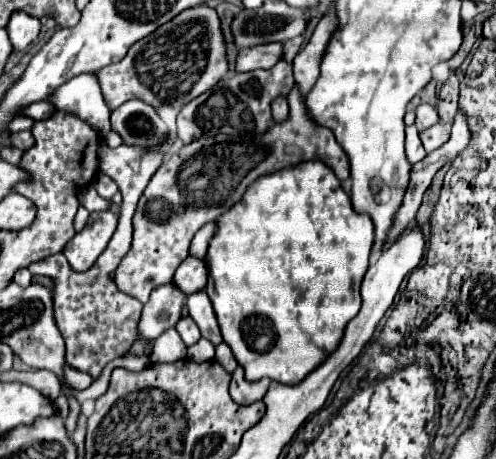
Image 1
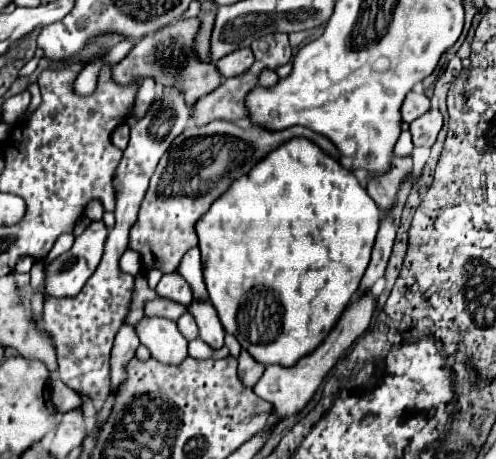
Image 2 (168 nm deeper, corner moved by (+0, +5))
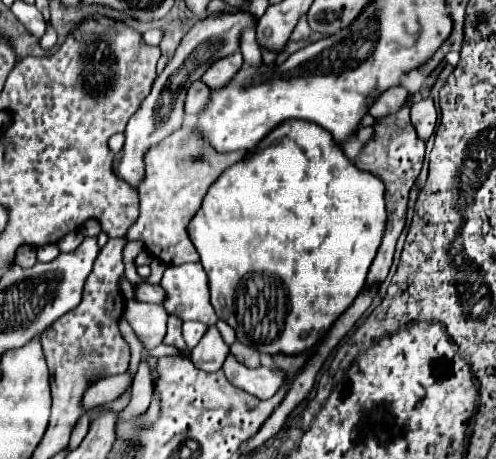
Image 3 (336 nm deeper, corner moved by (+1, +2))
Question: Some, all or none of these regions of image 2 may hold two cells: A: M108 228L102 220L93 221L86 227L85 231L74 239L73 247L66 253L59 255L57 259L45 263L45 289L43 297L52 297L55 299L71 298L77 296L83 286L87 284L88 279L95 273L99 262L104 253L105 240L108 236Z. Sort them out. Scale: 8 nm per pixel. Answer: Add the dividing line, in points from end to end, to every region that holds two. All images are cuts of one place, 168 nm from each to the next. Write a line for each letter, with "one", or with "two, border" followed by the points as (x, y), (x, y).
A: one

